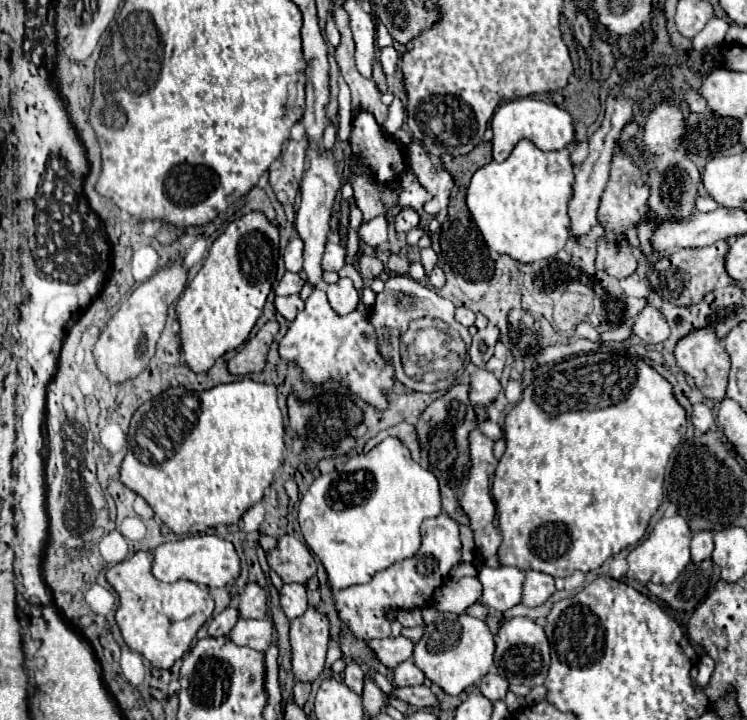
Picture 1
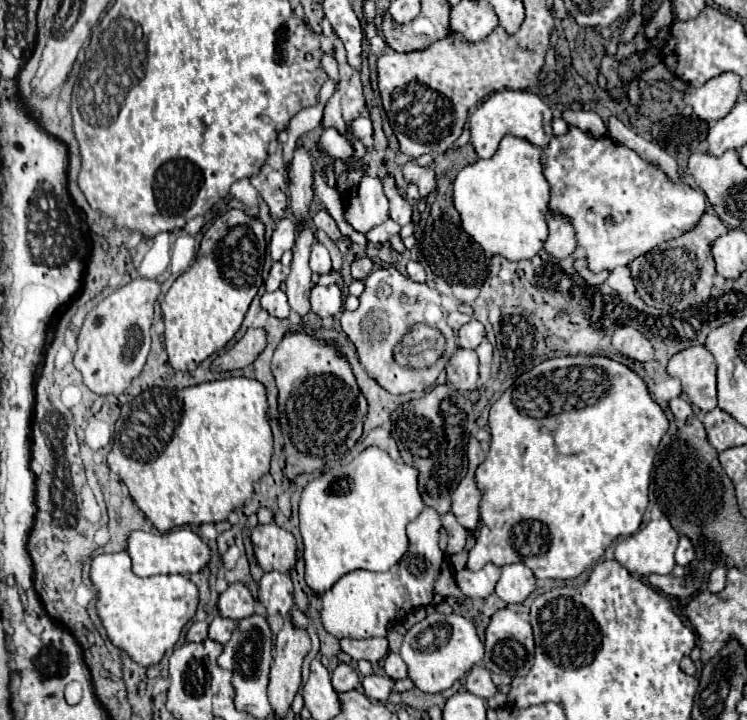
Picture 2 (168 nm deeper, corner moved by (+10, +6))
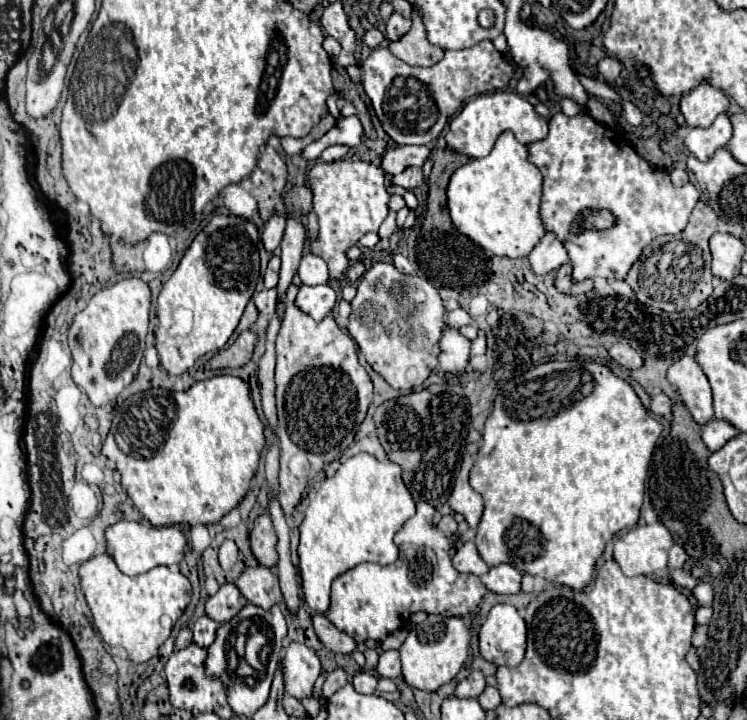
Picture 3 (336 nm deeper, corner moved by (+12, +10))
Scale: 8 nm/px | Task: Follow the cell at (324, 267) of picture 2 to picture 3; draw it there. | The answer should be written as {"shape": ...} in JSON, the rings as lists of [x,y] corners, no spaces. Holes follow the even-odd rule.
{"shape":[[[306,252],[300,260],[298,276],[300,276],[302,284],[308,284],[308,286],[326,284],[328,282],[328,268],[326,268],[326,264],[320,256],[314,256],[314,254]]]}

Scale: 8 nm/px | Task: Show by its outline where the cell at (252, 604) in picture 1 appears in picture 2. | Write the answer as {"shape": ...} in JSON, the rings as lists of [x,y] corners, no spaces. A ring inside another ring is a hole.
{"shape":[[[240,582],[230,584],[228,590],[220,594],[218,612],[220,612],[220,616],[232,618],[232,620],[242,620],[246,616],[252,616],[254,614],[254,598],[252,598],[250,590]]]}

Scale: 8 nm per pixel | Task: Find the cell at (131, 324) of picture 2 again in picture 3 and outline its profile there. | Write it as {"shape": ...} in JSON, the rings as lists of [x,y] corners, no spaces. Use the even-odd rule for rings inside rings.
{"shape":[[[140,278],[120,280],[92,296],[88,306],[74,316],[68,330],[68,346],[72,352],[72,378],[86,390],[94,406],[114,402],[120,392],[134,380],[148,330],[150,288]]]}

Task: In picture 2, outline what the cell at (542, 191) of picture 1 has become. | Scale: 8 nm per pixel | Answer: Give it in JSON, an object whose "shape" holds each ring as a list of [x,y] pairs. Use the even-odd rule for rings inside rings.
{"shape":[[[512,134],[504,136],[498,152],[488,160],[478,160],[462,168],[454,180],[454,206],[460,212],[462,228],[484,248],[488,254],[500,254],[508,260],[524,260],[536,256],[548,236],[546,214],[550,202],[550,184],[544,178],[542,148]]]}

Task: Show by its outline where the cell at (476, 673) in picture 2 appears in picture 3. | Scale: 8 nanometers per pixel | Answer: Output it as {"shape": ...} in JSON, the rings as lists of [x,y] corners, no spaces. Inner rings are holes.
{"shape":[[[474,670],[474,672],[470,672],[468,678],[464,678],[462,682],[458,682],[454,696],[456,698],[478,698],[484,692],[484,688],[486,688],[484,674],[478,672],[478,670]]]}

